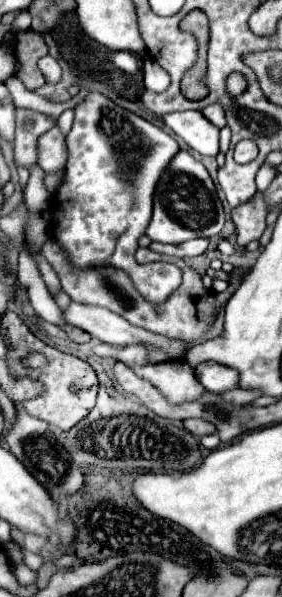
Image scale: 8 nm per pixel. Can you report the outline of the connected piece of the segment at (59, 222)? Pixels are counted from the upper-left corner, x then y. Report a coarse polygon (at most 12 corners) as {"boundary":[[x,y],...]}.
{"boundary":[[99,92],[75,106],[53,236],[163,304],[181,270],[135,262],[179,144]]}

